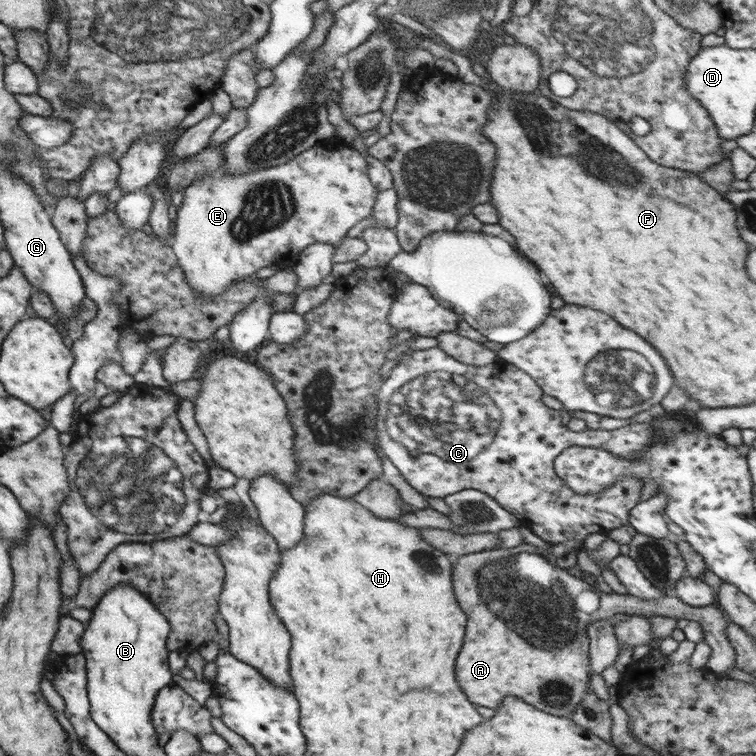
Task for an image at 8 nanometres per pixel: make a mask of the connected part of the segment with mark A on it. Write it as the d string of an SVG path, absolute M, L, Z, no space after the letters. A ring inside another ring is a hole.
M522 543L521 545L514 546L512 548L496 548L490 550L484 550L482 552L474 552L472 554L466 554L459 556L458 562L452 568L452 586L454 586L454 594L456 594L456 600L458 600L458 606L466 612L466 616L468 616L468 626L466 626L466 638L464 638L464 644L462 644L462 650L460 650L460 656L456 658L456 678L458 678L458 684L460 684L460 688L466 692L466 696L470 698L470 702L474 702L474 704L478 704L478 706L486 706L486 708L498 708L500 706L500 702L506 698L506 696L516 696L516 698L522 698L522 700L526 700L528 704L532 706L536 706L538 710L543 710L547 714L555 715L556 717L563 717L570 719L573 716L574 710L576 710L576 706L582 702L582 698L586 696L586 692L588 692L589 685L589 671L591 670L591 666L589 665L589 636L586 632L588 630L588 626L592 624L592 622L596 622L598 619L610 619L616 613L626 613L628 615L644 615L644 616L668 616L670 618L676 619L686 619L691 620L702 625L702 629L704 629L704 640L707 644L712 648L712 654L708 656L707 666L706 668L712 670L712 672L722 676L724 678L730 678L730 669L732 667L736 667L736 652L732 648L730 644L730 640L726 638L726 634L724 634L724 629L726 629L727 617L724 612L721 612L717 607L714 607L714 604L708 605L705 607L694 607L688 604L684 604L682 600L678 599L674 592L666 594L664 598L660 598L660 600L642 600L642 598L633 597L632 595L626 594L618 594L608 590L604 590L603 588L597 588L586 582L584 578L577 578L572 574L572 572L568 572L566 570L561 570L556 565L556 562L550 555L544 554L546 550L542 550L542 548L536 548L536 546L532 546L532 544ZM512 630L516 630L524 640L528 640L528 642L532 642L536 648L544 648L544 650L536 650L534 646L530 646L528 642L524 642L516 632L512 632Z

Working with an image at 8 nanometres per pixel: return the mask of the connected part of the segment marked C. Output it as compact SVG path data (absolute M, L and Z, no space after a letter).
M438 346L413 351L394 366L377 392L378 446L398 468L404 480L420 494L444 499L464 489L486 493L522 523L522 527L532 530L544 542L551 545L566 544L570 551L577 552L589 534L607 534L615 528L628 525L632 508L650 487L632 473L614 481L605 492L574 493L556 475L554 459L566 448L577 446L600 448L618 458L636 460L648 448L654 427L650 423L636 423L616 430L588 428L576 432L562 425L560 411L546 406L542 401L543 395L542 388L526 372L500 359L486 366L470 366L458 362Z

